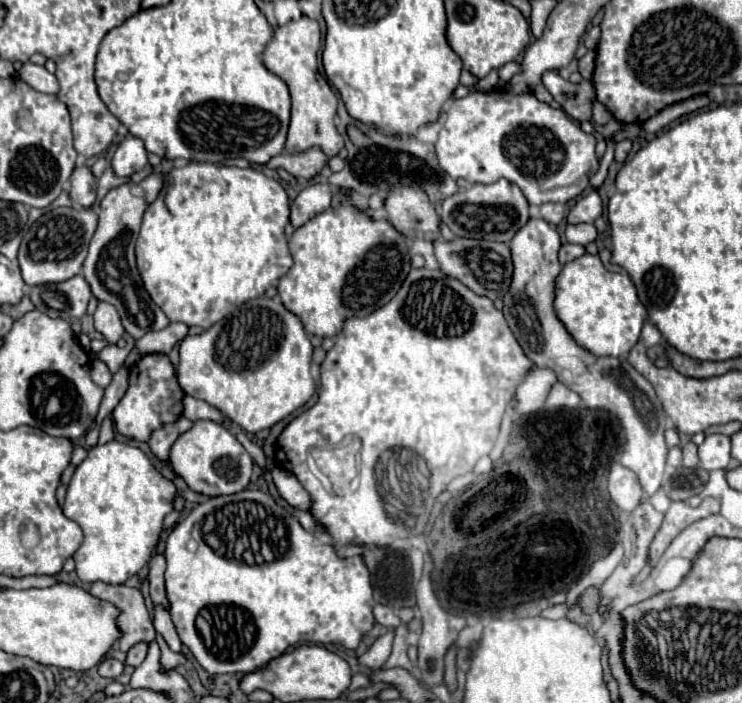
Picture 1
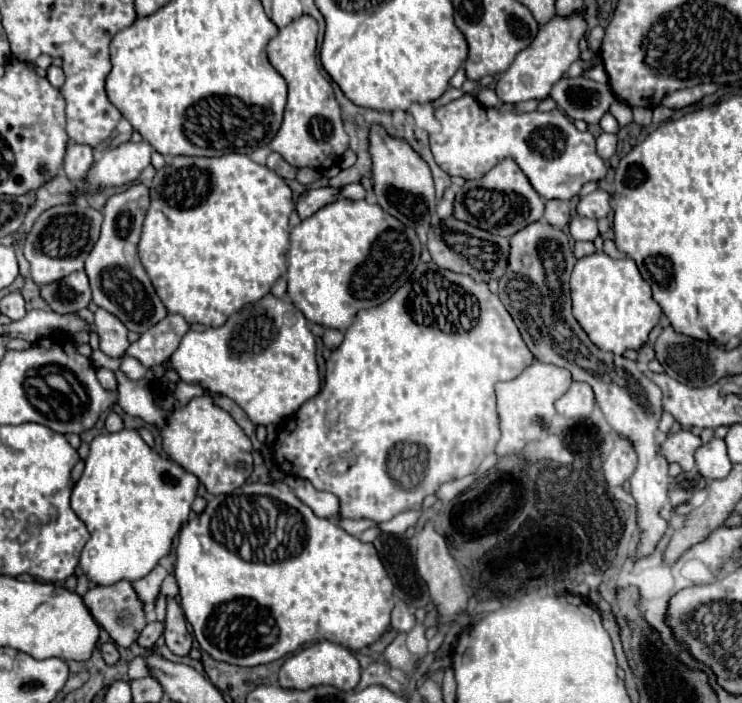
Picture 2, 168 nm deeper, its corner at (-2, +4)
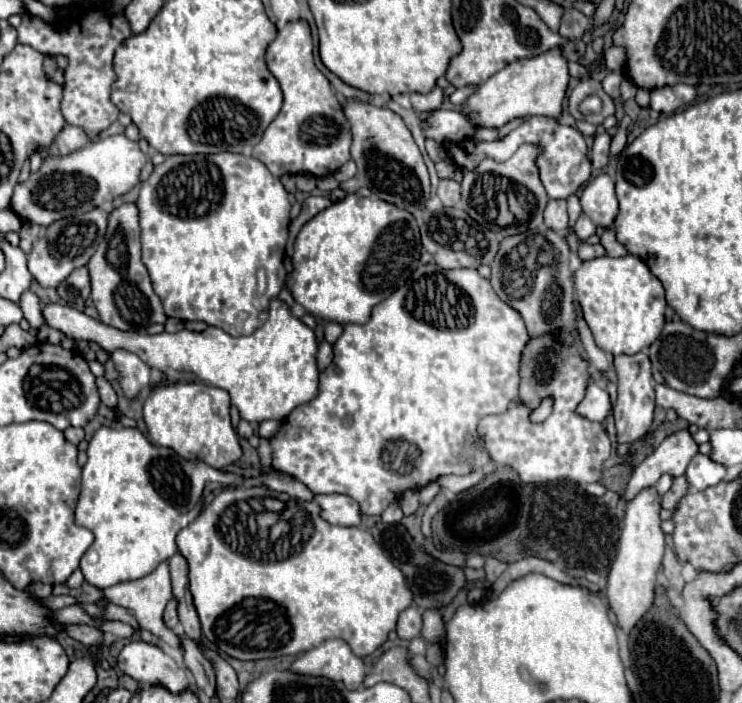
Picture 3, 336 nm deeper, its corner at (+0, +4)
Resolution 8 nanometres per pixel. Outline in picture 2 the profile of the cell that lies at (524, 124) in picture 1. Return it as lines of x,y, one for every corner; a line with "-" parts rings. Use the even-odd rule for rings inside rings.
473,95
437,107
435,119
441,123
441,131
431,133
429,143
439,167
449,175
481,179
499,161
513,157
543,199
561,201
571,201
585,183
605,177
607,167
595,151
595,137
587,131
581,133
559,109
521,115
511,109
513,105
487,109

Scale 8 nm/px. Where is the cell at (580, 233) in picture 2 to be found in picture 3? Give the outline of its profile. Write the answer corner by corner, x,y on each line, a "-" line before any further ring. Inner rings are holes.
581,213
581,217
577,219
577,223
575,223
575,233
577,233
577,237
581,239
581,241
585,241
587,237
591,237
593,233
595,233
595,223
585,215
585,213

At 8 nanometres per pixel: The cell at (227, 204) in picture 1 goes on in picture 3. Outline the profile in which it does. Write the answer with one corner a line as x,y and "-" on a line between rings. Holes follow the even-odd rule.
217,153
217,155
169,155
161,165
157,165
151,173
151,177
141,183
141,193
137,199
139,207
139,225
141,225
141,259
149,271
151,283
155,293
161,297
167,317
175,317
181,321
205,321
207,325
221,327
229,335
251,335
263,321
265,311
271,299
279,295
279,291
285,285
284,258
286,255
287,239
289,239
289,193
279,181
279,177
271,175
269,169
255,157
247,155
229,155
229,153
-
257,269
265,269
267,273
267,289
265,295
257,295

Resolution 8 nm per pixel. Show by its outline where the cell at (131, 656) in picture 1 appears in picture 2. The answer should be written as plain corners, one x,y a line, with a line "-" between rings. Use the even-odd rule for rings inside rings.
149,621
149,623
145,625
141,637
137,639
137,643
149,649
149,647
153,647
155,641
163,635
163,631
165,631
165,623
163,623
163,621

